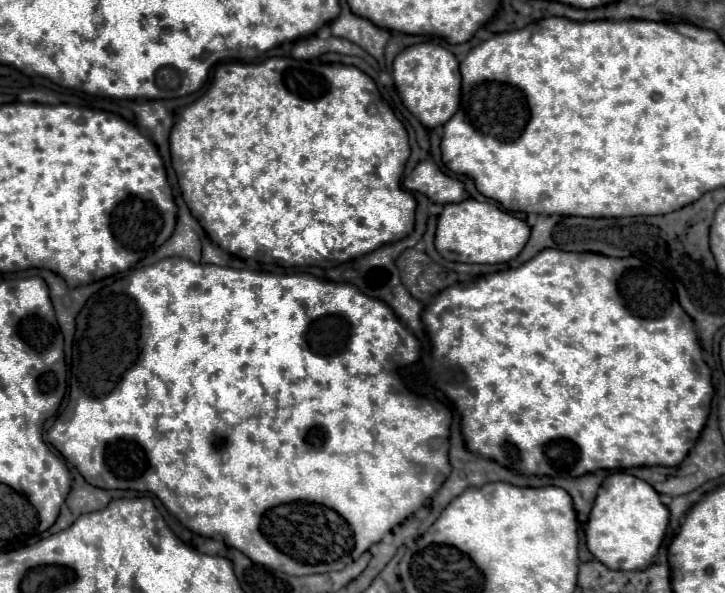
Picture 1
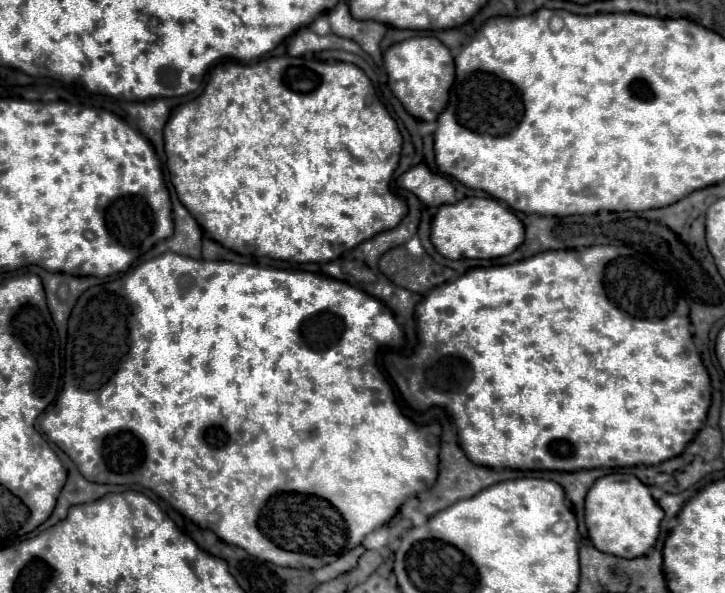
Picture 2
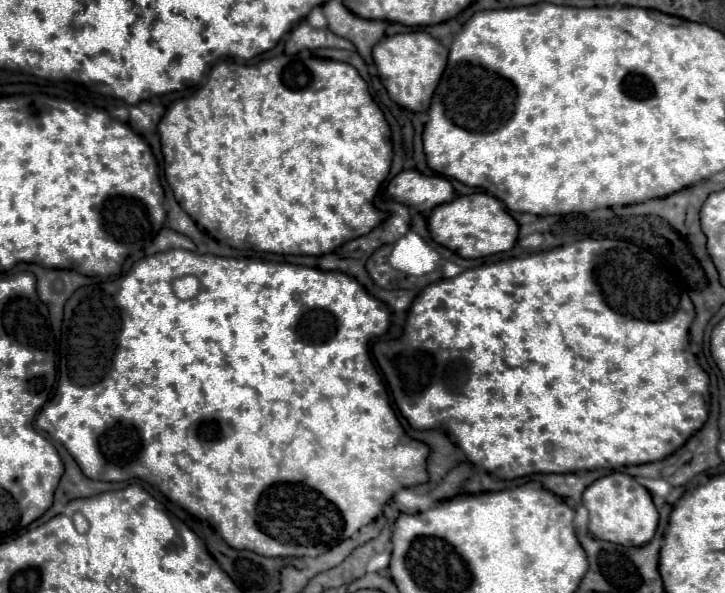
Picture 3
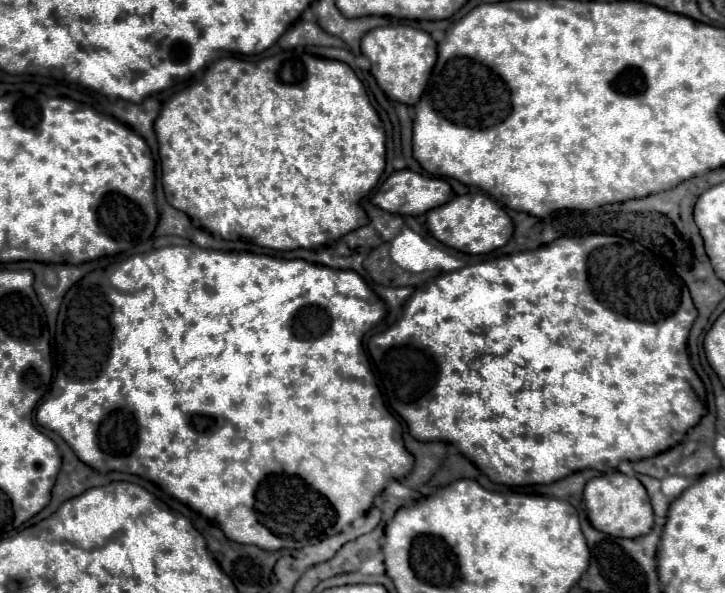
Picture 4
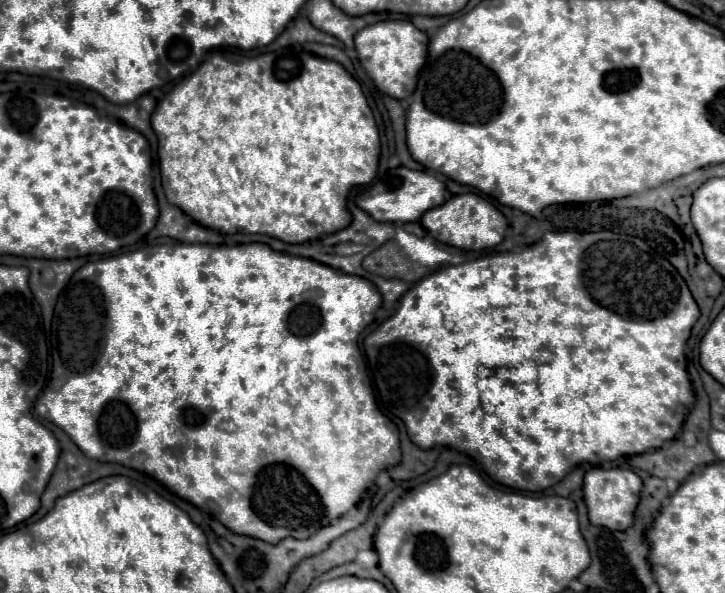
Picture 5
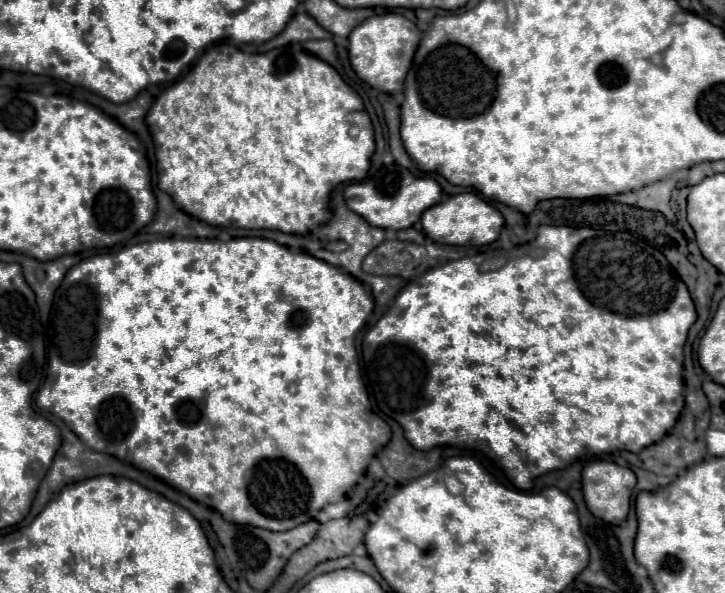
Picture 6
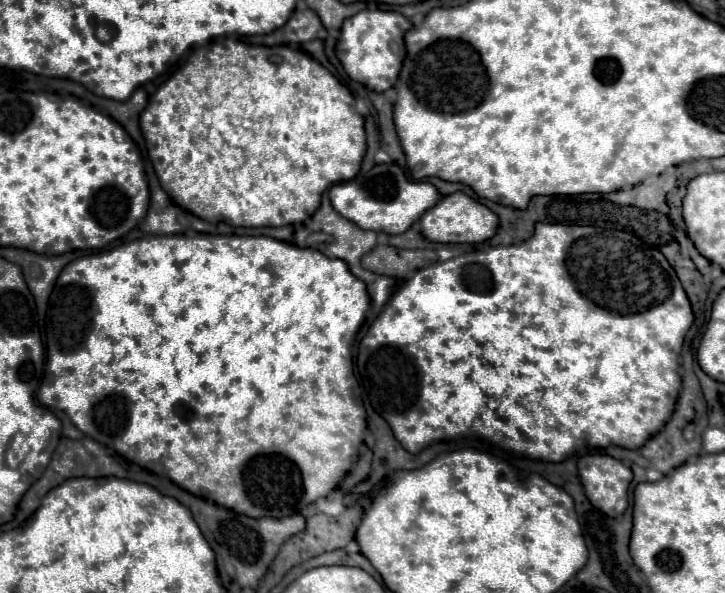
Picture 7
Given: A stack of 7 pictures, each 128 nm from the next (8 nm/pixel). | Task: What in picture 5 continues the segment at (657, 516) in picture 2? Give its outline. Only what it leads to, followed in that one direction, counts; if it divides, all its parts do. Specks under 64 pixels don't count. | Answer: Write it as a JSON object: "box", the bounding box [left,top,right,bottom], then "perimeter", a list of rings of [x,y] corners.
{"box":[584,468,642,530],"perimeter":[[[590,468],[584,474],[584,502],[588,508],[588,518],[596,526],[604,526],[610,530],[626,530],[632,526],[634,508],[638,504],[642,490],[642,480],[632,470],[624,468]]]}

